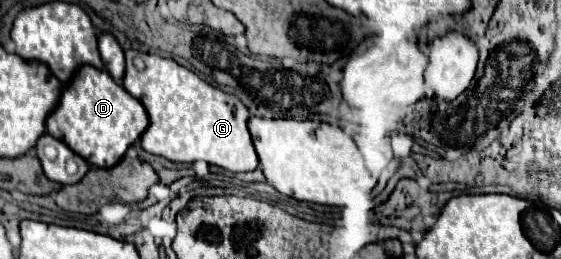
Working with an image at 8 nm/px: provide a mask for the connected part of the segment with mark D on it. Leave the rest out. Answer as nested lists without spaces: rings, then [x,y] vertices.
[[[92,65],[76,69],[68,85],[64,85],[58,105],[46,119],[48,133],[66,143],[92,167],[114,167],[146,127],[148,115],[144,105],[126,93],[126,89],[118,85],[108,71]]]

